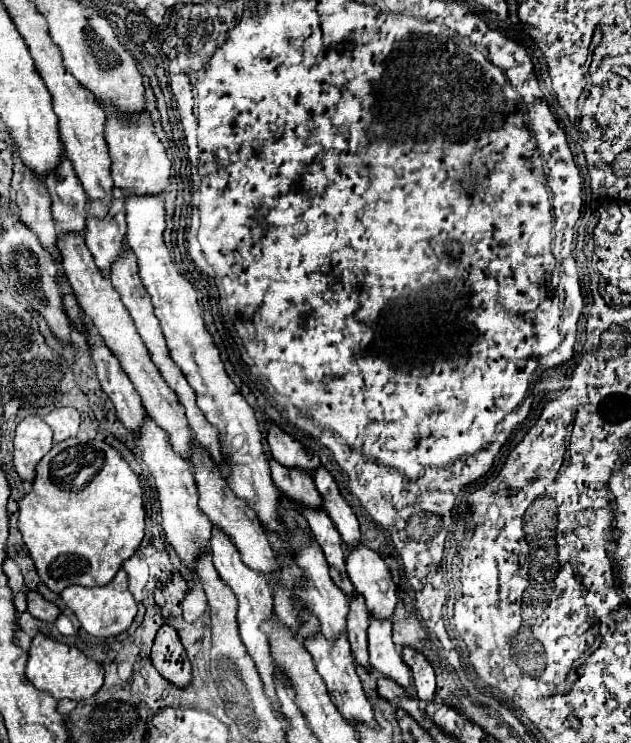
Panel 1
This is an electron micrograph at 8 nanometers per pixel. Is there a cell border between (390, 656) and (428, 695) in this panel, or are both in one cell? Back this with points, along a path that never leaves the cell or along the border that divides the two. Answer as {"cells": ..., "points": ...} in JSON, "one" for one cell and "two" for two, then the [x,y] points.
{"cells":"two","points":[[401,650],[404,661],[406,662],[406,665],[408,665],[408,667],[410,668],[412,674],[413,689]]}

